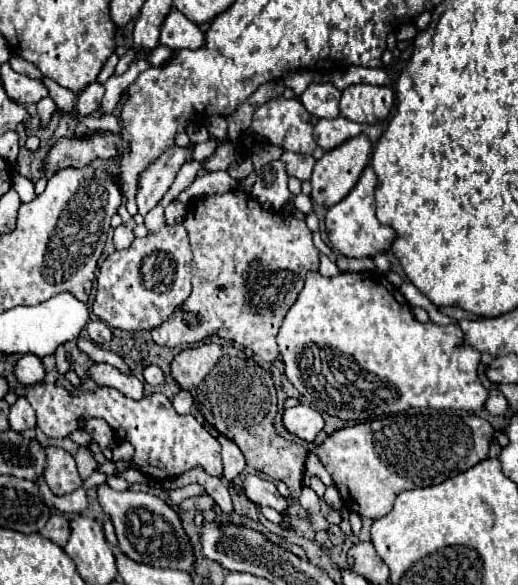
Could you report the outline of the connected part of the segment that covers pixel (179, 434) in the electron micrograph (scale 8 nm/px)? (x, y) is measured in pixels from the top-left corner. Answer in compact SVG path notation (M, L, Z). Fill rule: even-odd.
M34 384L26 390L26 398L36 410L36 420L40 430L48 438L66 438L74 432L84 418L98 416L104 418L116 432L118 442L132 442L136 448L134 462L140 472L154 482L162 482L168 476L176 478L194 466L202 466L212 476L222 476L220 444L210 436L194 416L176 414L174 406L164 394L144 396L142 400L126 398L116 388L98 388L96 392L84 392L80 396L70 396L64 388L56 384Z

